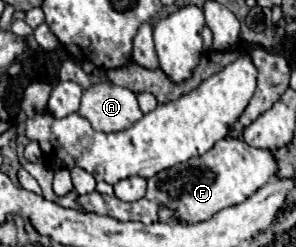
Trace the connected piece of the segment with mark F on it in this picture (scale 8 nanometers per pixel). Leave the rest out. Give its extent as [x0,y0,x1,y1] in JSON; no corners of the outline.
[80,138,278,224]

